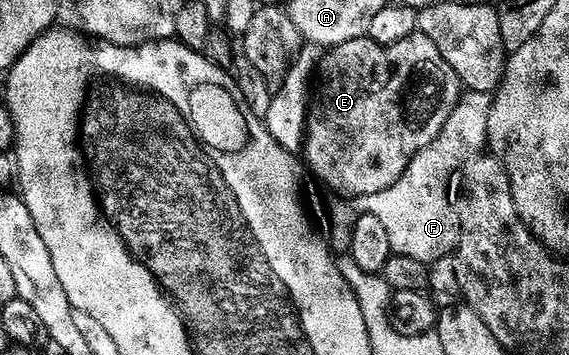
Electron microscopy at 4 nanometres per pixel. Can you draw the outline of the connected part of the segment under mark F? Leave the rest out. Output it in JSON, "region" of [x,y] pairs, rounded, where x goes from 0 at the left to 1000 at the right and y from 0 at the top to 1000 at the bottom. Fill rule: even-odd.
{"region":[[[814,254],[773,375],[766,375],[766,386],[752,397],[745,420],[729,431],[710,487],[703,487],[689,521],[668,532],[668,544],[633,549],[620,563],[629,606],[652,606],[675,631],[691,715],[763,746],[768,730],[780,727],[789,707],[793,715],[803,699],[805,614],[798,580],[791,575],[791,507],[826,448],[849,434],[856,411],[863,276],[859,256]]]}

